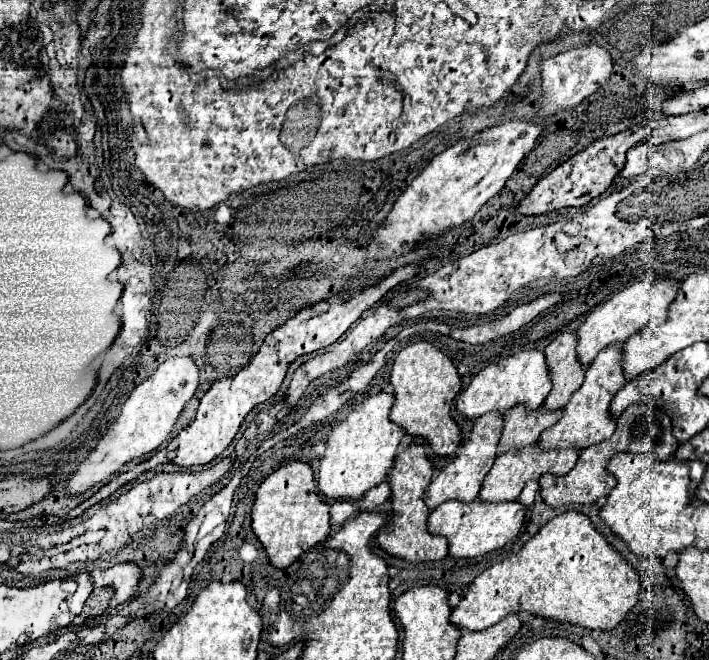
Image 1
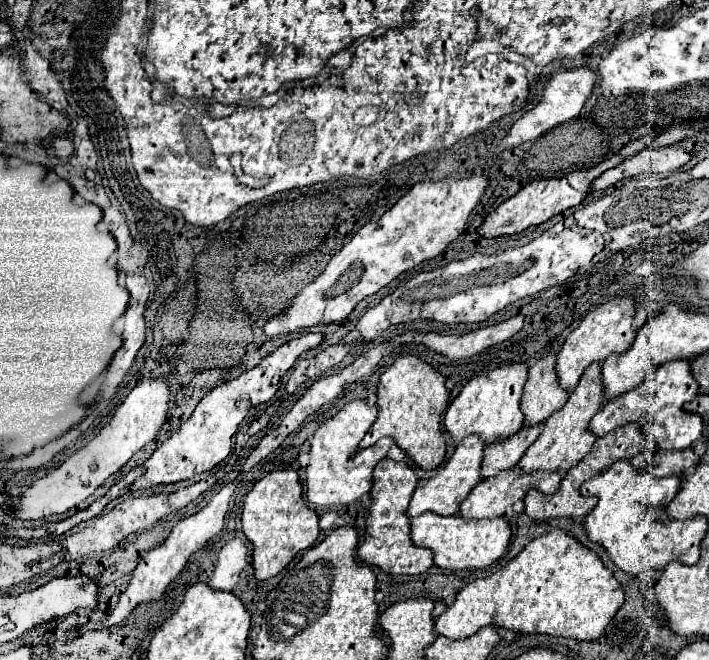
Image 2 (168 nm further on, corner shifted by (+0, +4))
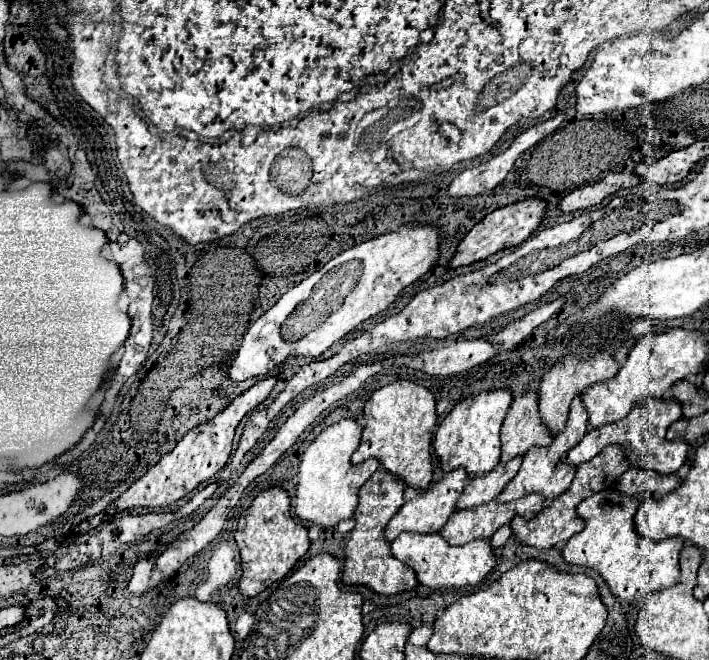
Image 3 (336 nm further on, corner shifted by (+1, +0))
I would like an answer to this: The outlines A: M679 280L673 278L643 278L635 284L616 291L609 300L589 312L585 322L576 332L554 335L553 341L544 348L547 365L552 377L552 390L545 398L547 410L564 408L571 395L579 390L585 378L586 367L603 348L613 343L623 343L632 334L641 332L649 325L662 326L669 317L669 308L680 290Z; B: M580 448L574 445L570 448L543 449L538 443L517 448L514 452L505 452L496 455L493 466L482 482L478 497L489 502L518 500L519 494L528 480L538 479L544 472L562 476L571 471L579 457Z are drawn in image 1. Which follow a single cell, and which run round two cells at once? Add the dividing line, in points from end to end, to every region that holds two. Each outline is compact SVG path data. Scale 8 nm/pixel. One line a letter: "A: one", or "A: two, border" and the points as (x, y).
A: two, border (576, 332), (578, 338), (576, 346), (578, 359), (585, 367)
B: one

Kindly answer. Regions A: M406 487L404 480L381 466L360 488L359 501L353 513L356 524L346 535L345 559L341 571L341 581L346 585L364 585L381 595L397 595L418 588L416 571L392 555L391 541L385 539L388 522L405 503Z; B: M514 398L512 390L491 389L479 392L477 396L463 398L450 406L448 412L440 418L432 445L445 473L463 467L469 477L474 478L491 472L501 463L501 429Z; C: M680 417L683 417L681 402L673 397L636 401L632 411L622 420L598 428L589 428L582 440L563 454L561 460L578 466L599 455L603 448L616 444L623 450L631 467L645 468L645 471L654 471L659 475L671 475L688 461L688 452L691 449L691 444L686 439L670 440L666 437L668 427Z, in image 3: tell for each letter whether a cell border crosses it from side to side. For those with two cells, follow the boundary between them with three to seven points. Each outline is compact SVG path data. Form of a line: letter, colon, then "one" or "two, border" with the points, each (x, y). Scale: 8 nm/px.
A: one
B: one
C: one

